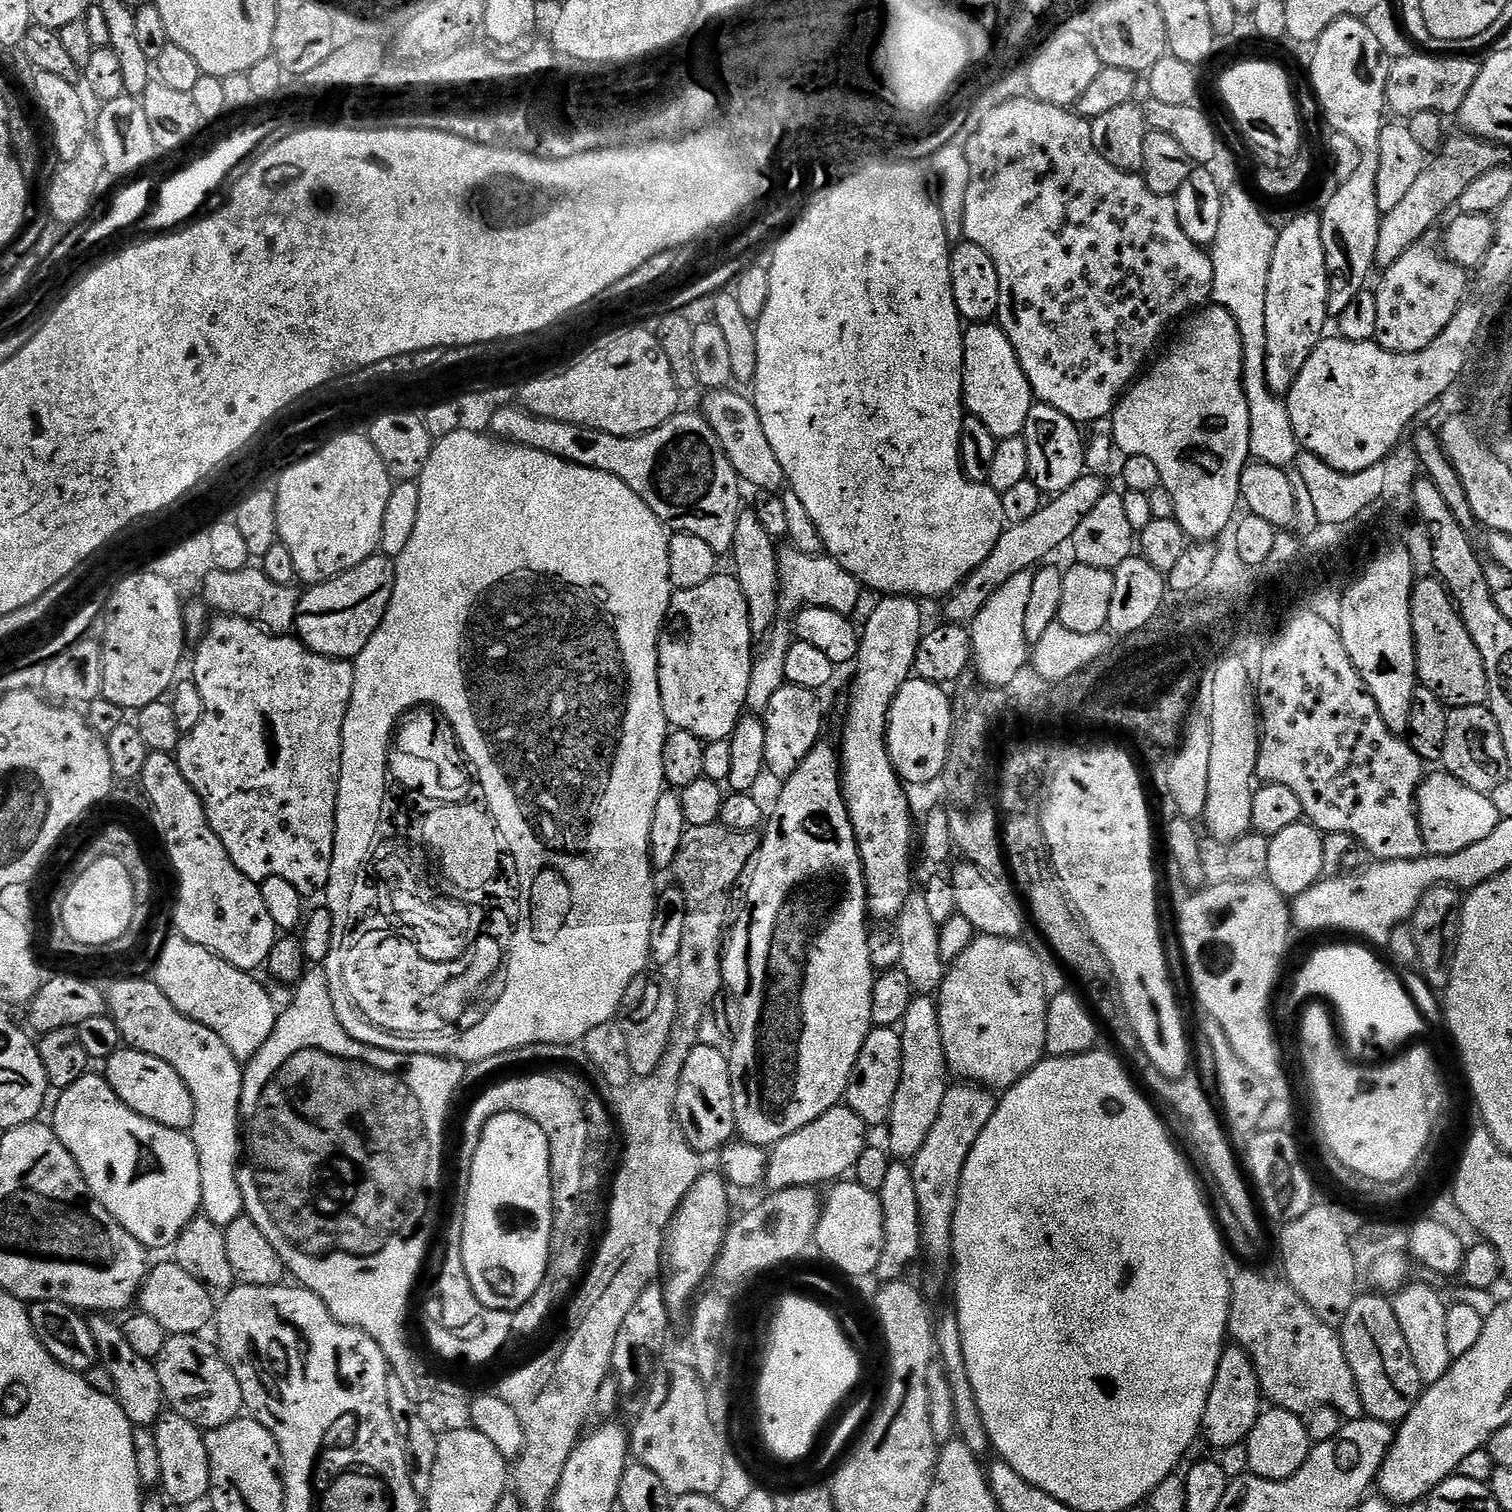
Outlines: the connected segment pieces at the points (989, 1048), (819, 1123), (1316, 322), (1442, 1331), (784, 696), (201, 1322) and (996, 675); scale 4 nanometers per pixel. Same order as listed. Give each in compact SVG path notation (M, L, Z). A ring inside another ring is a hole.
M977 935L968 951L955 957L953 964L956 965L947 969L944 983L938 990L941 1030L949 1069L955 1075L957 1072L960 1075L957 1077L965 1081L993 1090L1007 1090L1045 1059L1048 1048L1048 1008L1057 987L1057 961L1026 941L1010 936Z
M837 1106L822 1114L810 1126L782 1138L770 1152L766 1184L769 1189L797 1188L803 1184L821 1186L827 1180L839 1181L855 1169L858 1158L870 1146L869 1125L854 1109ZM840 1176L840 1177L839 1177Z
M1318 212L1302 214L1277 235L1268 283L1269 304L1264 327L1266 380L1271 390L1282 396L1291 391L1309 356L1324 338L1326 322L1330 320L1330 280L1324 219Z
M1409 1282L1395 1293L1392 1300L1394 1314L1398 1314L1398 1324L1402 1326L1402 1334L1410 1346L1410 1354L1414 1358L1414 1366L1418 1366L1418 1374L1425 1385L1438 1382L1446 1370L1450 1370L1453 1357L1450 1345L1446 1342L1446 1316L1449 1305L1444 1304L1440 1292L1428 1284Z
M790 682L771 698L766 718L767 757L771 765L773 762L775 768L783 774L796 772L821 739L826 708L820 696L821 693L815 688Z
M169 1262L151 1269L138 1297L139 1307L146 1314L158 1318L165 1329L174 1336L190 1336L203 1333L204 1327L213 1323L218 1311L218 1300L213 1289L190 1274L181 1264Z
M1029 570L1022 574L1014 574L1010 582L1006 582L995 594L984 603L974 621L974 648L978 653L975 669L980 670L980 676L985 685L1000 685L1010 681L1014 674L1026 667L1030 662L1030 640L1028 644L1028 624L1030 626L1030 609L1033 607L1032 595L1036 572Z

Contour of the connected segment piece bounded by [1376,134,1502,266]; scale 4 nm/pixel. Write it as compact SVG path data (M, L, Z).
M1476 134L1463 135L1456 136L1453 140L1452 137L1445 139L1442 147L1433 155L1437 156L1425 163L1422 174L1418 174L1418 179L1407 192L1406 198L1402 198L1398 206L1383 213L1376 251L1377 265L1393 264L1395 260L1402 258L1408 248L1421 243L1427 237L1424 235L1435 226L1436 220L1442 219L1444 215L1447 217L1459 205L1466 186L1470 186L1470 182L1474 182L1478 174L1486 174L1486 170L1497 168L1502 163L1499 150L1488 144L1492 142Z

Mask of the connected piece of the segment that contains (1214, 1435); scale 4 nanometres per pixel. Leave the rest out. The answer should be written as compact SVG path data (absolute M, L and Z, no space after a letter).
M1240 1346L1225 1347L1204 1411L1203 1435L1205 1437L1208 1435L1209 1442L1217 1450L1245 1443L1260 1417L1262 1411L1260 1400L1262 1401L1260 1378L1256 1372L1256 1365L1252 1363L1252 1357Z

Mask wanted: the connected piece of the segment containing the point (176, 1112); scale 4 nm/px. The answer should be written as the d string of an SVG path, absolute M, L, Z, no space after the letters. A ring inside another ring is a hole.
M122 1046L107 1057L106 1075L112 1088L128 1103L135 1112L141 1112L159 1124L181 1130L191 1129L196 1121L196 1100L188 1083L180 1076L179 1068L140 1048Z

